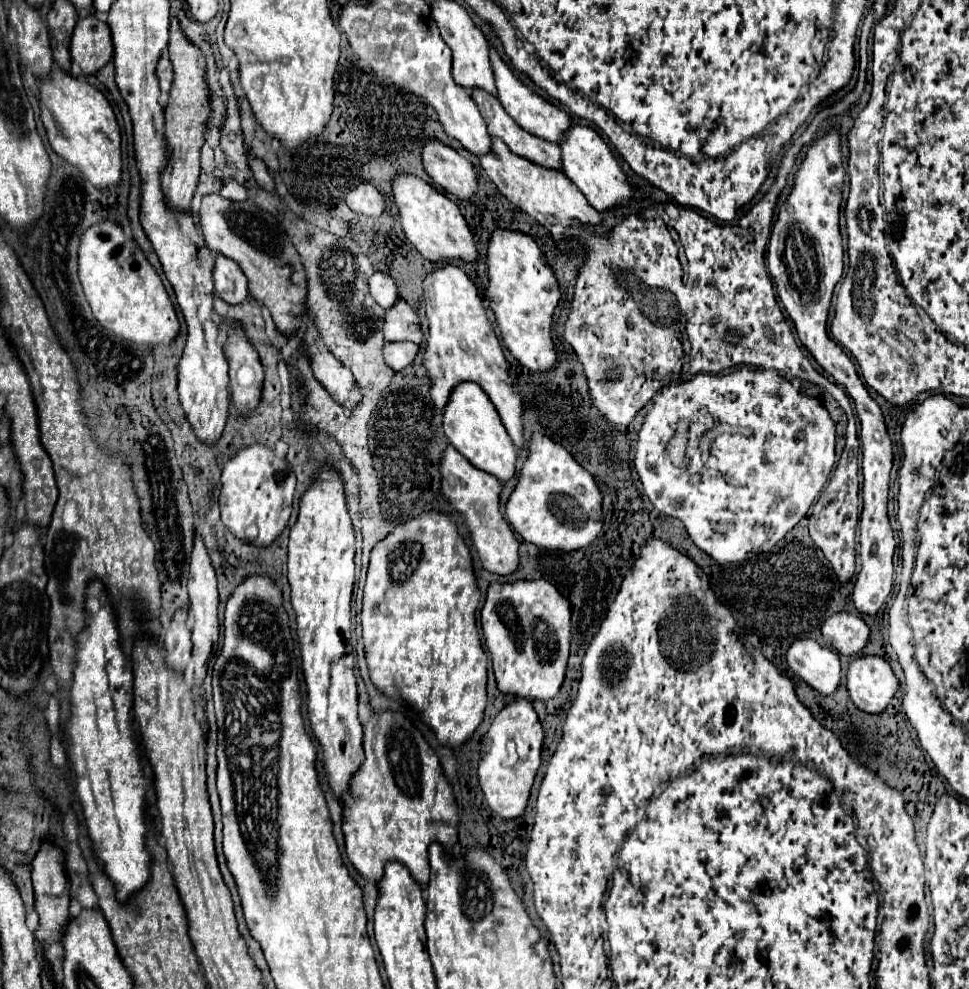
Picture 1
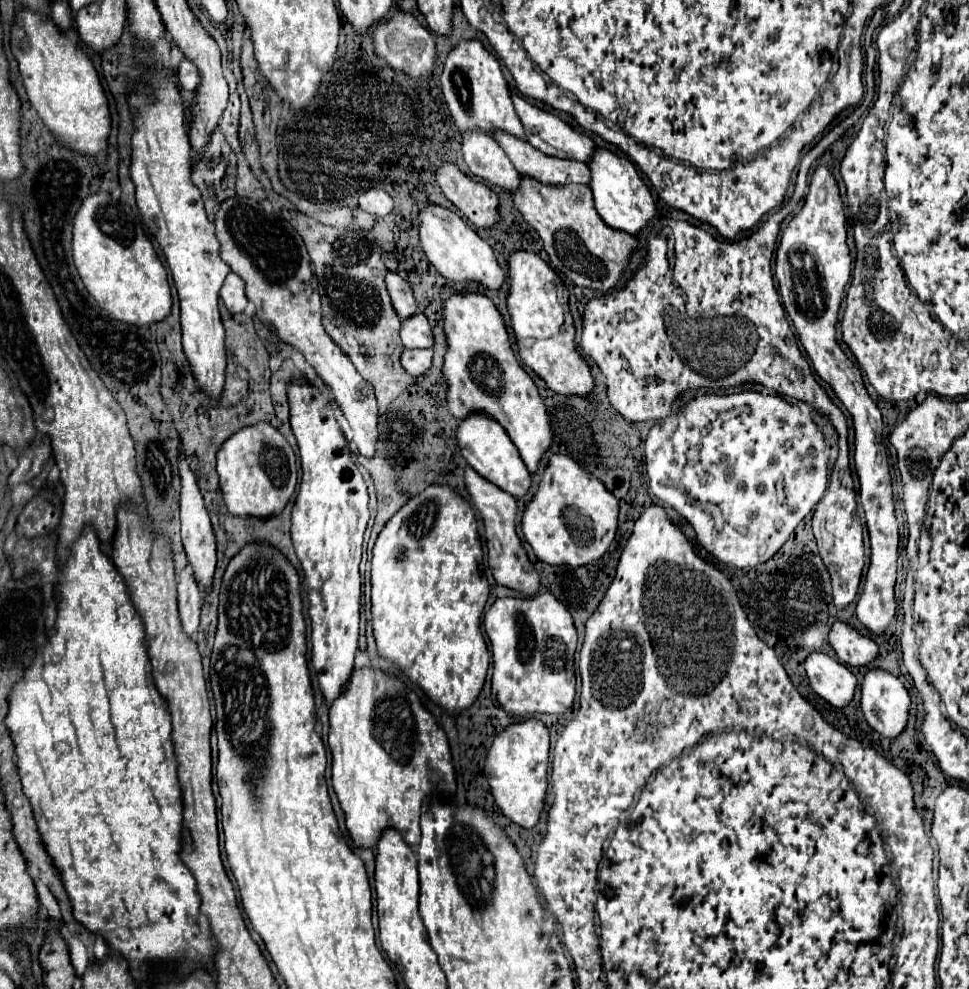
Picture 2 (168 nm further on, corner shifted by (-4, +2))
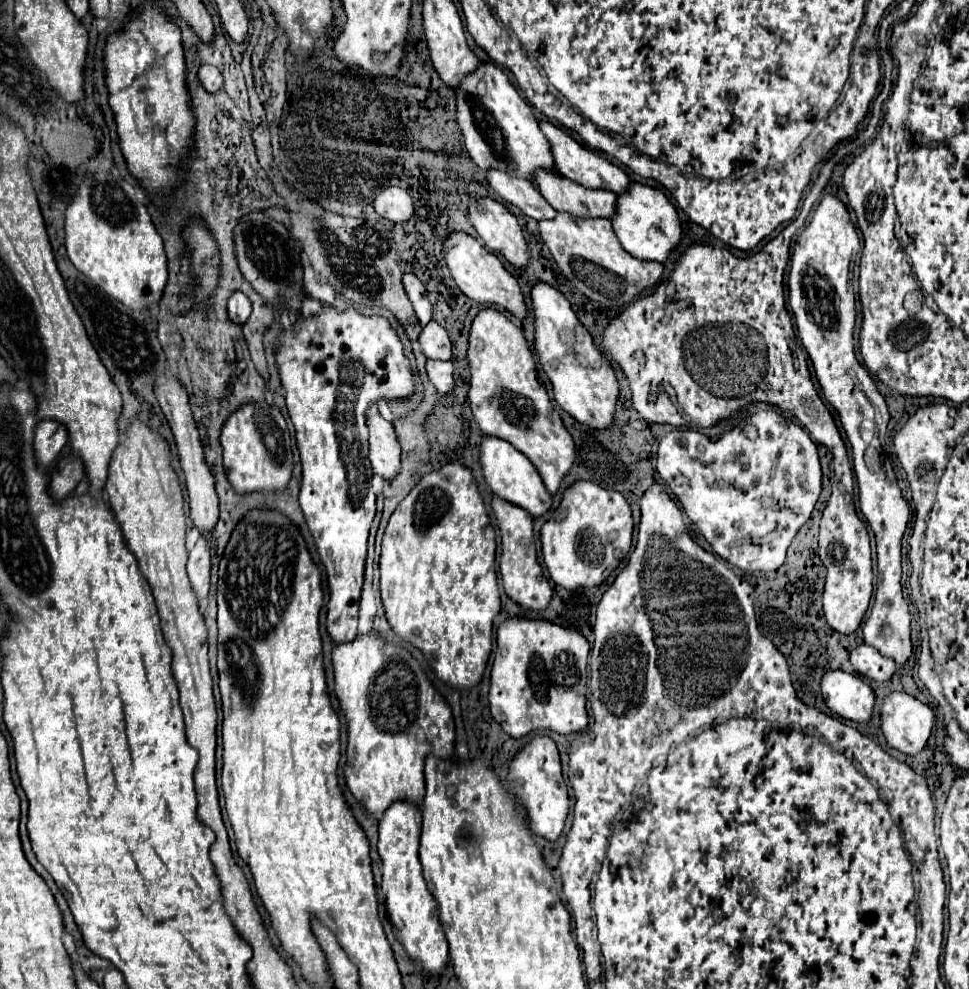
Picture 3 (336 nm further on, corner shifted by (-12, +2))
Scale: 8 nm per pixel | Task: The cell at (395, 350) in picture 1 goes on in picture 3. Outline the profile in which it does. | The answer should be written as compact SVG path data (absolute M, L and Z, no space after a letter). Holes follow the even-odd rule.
M427 359L427 377L439 393L449 393L453 387L453 365L451 361Z

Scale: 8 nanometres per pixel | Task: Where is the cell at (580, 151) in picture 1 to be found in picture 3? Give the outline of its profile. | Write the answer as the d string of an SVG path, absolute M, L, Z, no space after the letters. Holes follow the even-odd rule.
M631 183L629 189L617 195L615 213L611 221L613 221L613 231L623 249L627 249L633 257L639 259L651 259L663 263L671 253L671 249L675 249L681 239L681 223L677 209L669 203L663 191L657 191L655 187L643 183Z

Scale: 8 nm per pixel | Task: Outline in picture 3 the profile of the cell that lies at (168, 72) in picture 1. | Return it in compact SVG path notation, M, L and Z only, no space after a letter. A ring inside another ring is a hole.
M201 65L199 67L199 83L203 85L205 91L215 93L215 91L219 91L223 87L223 77L221 77L221 73L219 73L217 67L213 67L213 65Z

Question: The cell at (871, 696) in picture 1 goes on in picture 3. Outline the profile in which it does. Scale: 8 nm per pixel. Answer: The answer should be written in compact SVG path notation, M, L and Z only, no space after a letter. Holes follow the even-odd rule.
M897 691L883 699L879 715L887 743L907 755L915 755L925 747L935 723L929 705Z

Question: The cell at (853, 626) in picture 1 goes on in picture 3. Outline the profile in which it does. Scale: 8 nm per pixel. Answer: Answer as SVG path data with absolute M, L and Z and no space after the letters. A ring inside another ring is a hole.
M865 643L851 651L851 665L859 675L875 681L887 681L895 671L895 661L891 661L891 657L881 655L875 647Z

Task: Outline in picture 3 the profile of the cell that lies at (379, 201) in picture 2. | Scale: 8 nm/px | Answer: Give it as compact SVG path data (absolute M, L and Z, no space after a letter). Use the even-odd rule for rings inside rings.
M387 187L385 191L381 191L375 197L373 207L375 207L377 215L381 215L393 223L407 221L413 215L413 199L401 187Z

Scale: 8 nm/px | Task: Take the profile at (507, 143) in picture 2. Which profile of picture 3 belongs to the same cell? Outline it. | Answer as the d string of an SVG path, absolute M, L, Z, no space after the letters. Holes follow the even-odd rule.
M537 169L535 185L555 211L581 217L607 217L615 209L615 193L609 189L587 189L553 169Z

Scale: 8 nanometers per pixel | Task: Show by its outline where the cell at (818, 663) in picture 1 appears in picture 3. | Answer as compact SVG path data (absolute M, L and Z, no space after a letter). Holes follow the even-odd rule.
M829 669L821 677L821 693L827 707L845 719L867 721L871 717L875 693L861 675Z

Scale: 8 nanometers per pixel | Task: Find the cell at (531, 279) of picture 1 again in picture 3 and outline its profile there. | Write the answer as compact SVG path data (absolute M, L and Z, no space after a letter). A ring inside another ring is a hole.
M537 281L531 289L533 313L535 313L535 351L539 363L553 383L555 401L563 411L593 429L611 427L615 403L619 395L619 383L609 365L609 359L593 345L593 339L585 325L577 319L569 299L555 287Z

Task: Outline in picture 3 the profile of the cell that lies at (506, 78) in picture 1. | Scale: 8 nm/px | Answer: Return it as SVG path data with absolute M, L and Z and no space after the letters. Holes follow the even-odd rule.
M539 121L539 127L541 127L543 135L551 143L551 153L553 153L555 167L559 169L559 173L563 173L565 177L571 177L573 181L577 181L579 185L585 185L585 187L603 187L603 189L611 189L613 193L621 193L623 189L627 189L629 177L621 167L613 165L609 159L601 157L599 153L583 147L565 129L561 129L561 127L557 127L557 125L549 123L549 121Z

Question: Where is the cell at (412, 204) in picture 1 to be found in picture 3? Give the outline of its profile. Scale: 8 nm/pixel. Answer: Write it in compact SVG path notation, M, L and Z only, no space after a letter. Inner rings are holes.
M465 231L449 233L449 237L443 241L443 257L457 287L469 299L477 303L489 303L493 307L505 307L515 317L525 317L527 307L523 303L523 295L521 295L517 279L505 269L501 259L493 251L489 251L485 245L481 245L475 237L471 237Z

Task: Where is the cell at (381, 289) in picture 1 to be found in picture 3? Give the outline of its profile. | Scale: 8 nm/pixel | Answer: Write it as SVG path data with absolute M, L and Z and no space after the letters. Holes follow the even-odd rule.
M405 273L403 275L403 287L405 287L405 293L421 321L421 325L427 325L431 321L431 303L425 295L425 287L423 283L417 279L417 275L413 273Z

